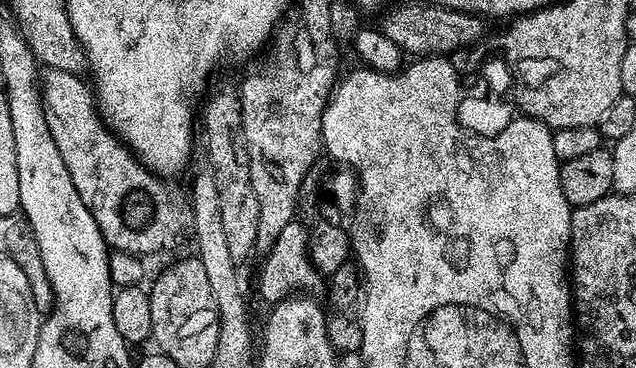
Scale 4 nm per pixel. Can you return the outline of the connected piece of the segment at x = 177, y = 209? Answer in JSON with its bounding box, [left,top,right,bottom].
[38,69,190,256]

